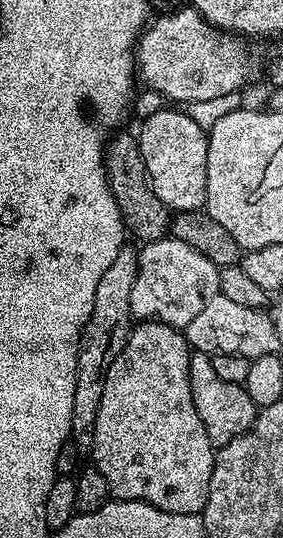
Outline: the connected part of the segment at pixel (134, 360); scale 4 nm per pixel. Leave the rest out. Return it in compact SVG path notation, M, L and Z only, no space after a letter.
M142 321L129 330L123 351L105 376L103 399L93 428L92 464L107 479L110 498L145 501L168 513L200 514L211 491L215 447L195 411L189 378L189 341L184 332L162 321Z

